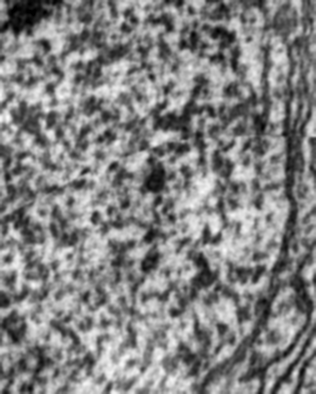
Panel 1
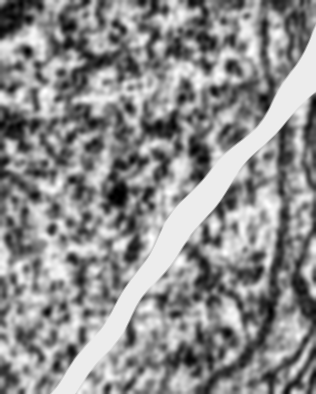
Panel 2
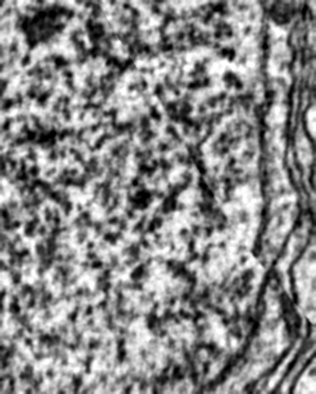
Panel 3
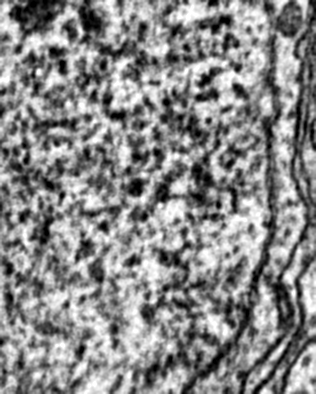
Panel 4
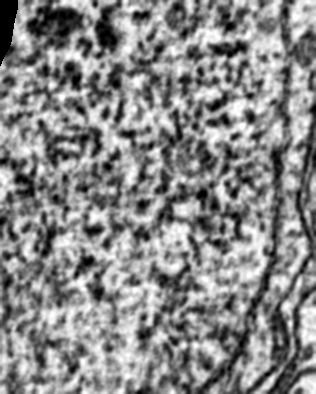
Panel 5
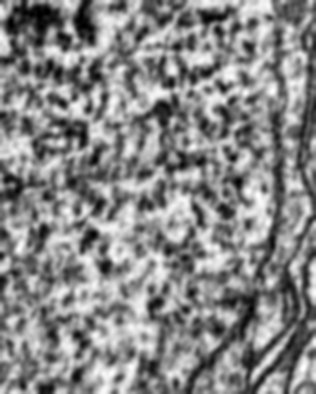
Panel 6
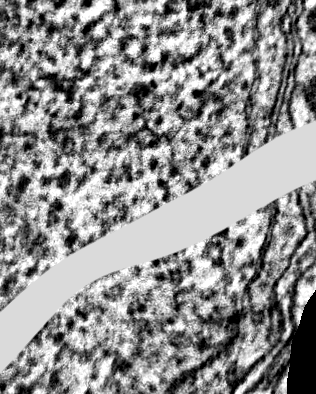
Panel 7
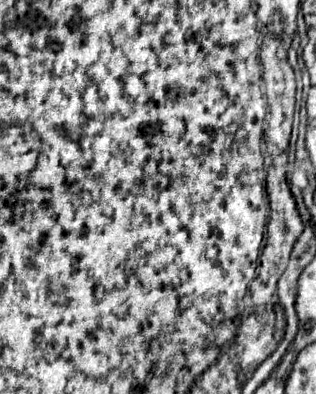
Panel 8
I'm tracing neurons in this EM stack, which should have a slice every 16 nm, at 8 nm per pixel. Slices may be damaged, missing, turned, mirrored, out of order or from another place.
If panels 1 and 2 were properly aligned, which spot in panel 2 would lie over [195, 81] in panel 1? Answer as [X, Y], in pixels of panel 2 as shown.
[180, 87]

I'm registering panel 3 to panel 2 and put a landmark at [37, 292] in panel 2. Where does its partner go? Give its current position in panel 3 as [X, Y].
[65, 298]

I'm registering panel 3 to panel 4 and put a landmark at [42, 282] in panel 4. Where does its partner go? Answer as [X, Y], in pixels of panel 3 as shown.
[49, 293]

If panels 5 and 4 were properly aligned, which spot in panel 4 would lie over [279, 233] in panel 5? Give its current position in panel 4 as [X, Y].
[276, 204]

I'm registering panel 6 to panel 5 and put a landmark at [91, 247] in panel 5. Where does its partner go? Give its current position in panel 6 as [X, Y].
[95, 221]

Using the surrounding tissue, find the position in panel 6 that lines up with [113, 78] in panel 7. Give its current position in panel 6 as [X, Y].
[123, 118]

